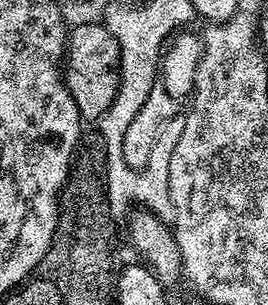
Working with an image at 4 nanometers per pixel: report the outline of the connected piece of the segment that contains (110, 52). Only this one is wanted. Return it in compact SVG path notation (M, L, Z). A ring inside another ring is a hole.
M104 23L81 24L67 36L67 55L63 65L63 79L82 121L100 121L105 111L115 102L121 85L121 44L115 33Z

